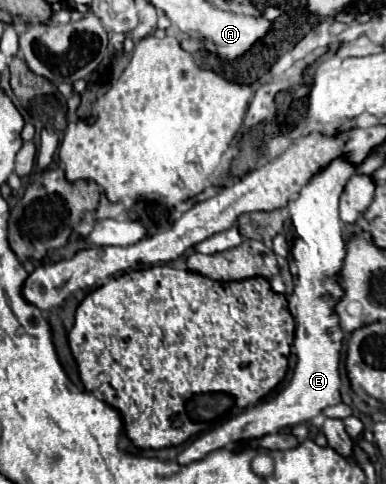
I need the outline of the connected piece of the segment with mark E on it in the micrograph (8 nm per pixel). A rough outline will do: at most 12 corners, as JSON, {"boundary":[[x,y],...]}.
{"boundary":[[344,288],[298,294],[296,368],[278,396],[192,440],[178,464],[340,404]]}

